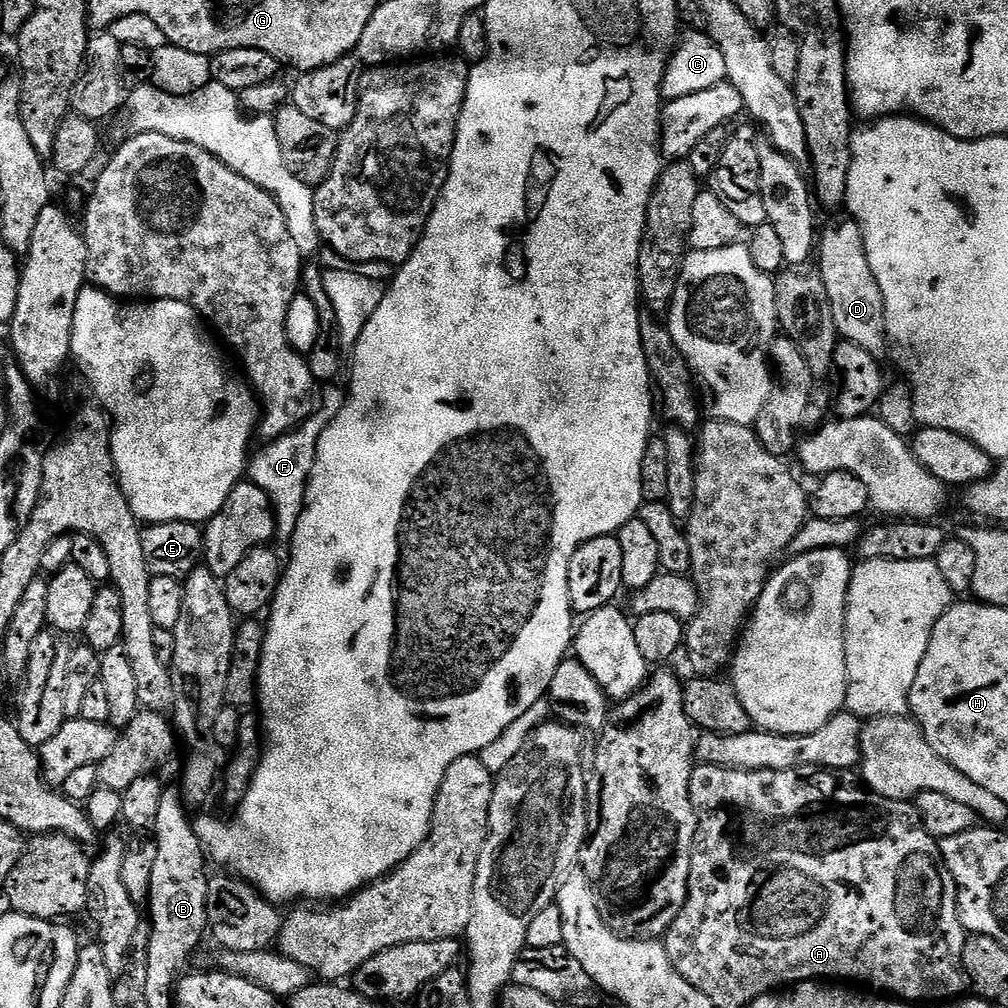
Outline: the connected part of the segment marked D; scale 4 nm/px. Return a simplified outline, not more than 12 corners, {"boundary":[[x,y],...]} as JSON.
{"boundary":[[860,225],[819,233],[818,275],[837,333],[889,351],[882,290]]}

